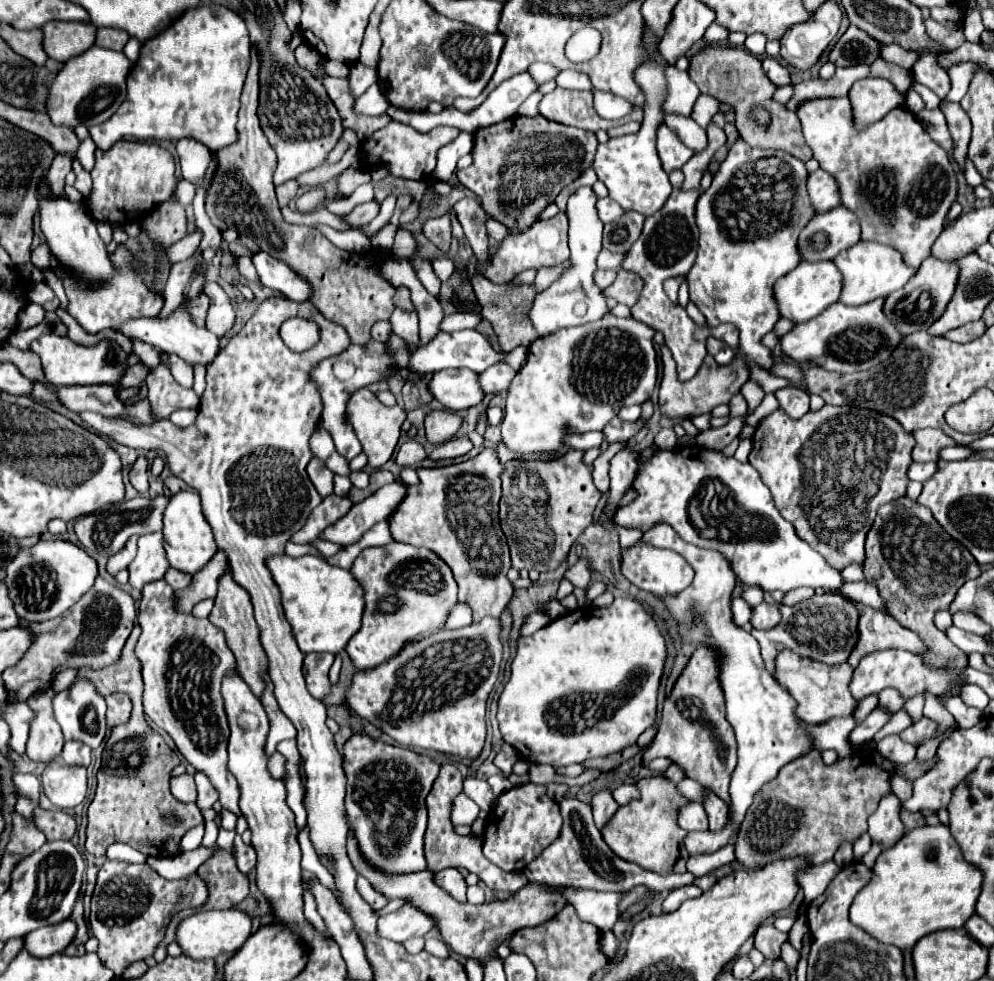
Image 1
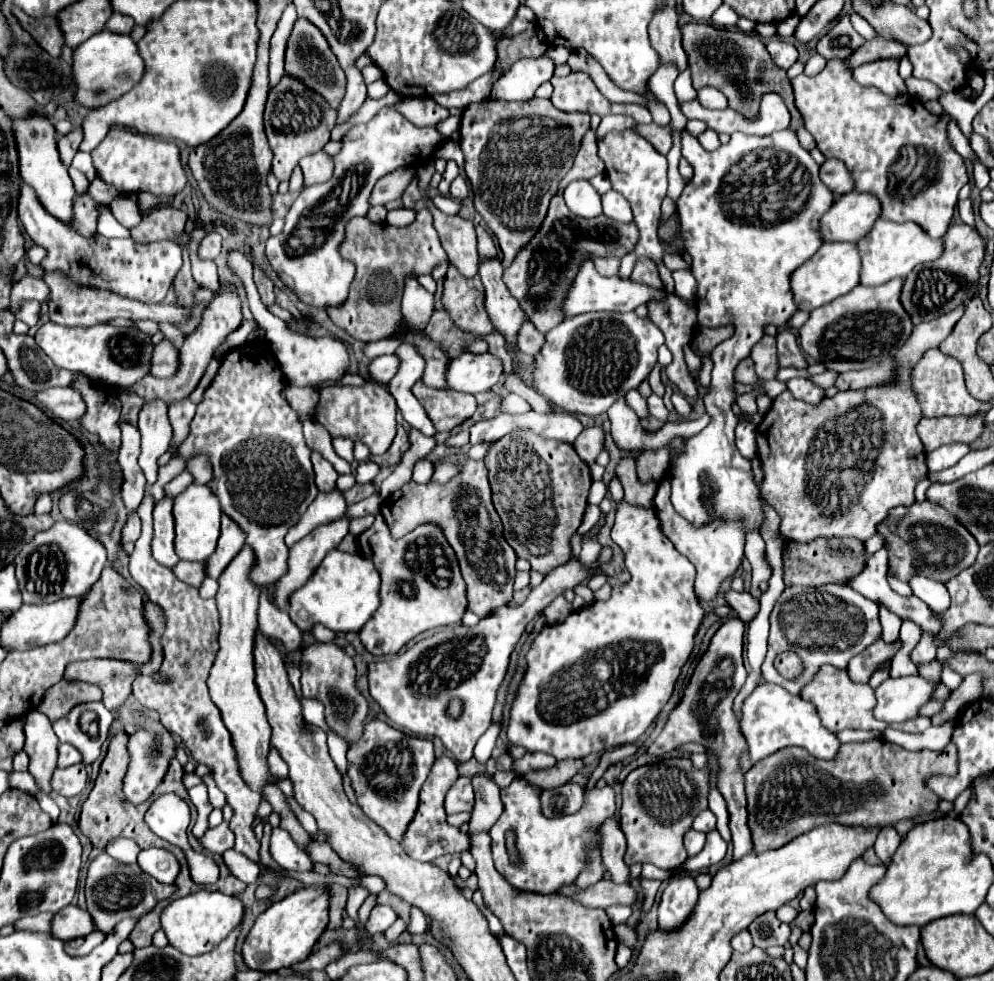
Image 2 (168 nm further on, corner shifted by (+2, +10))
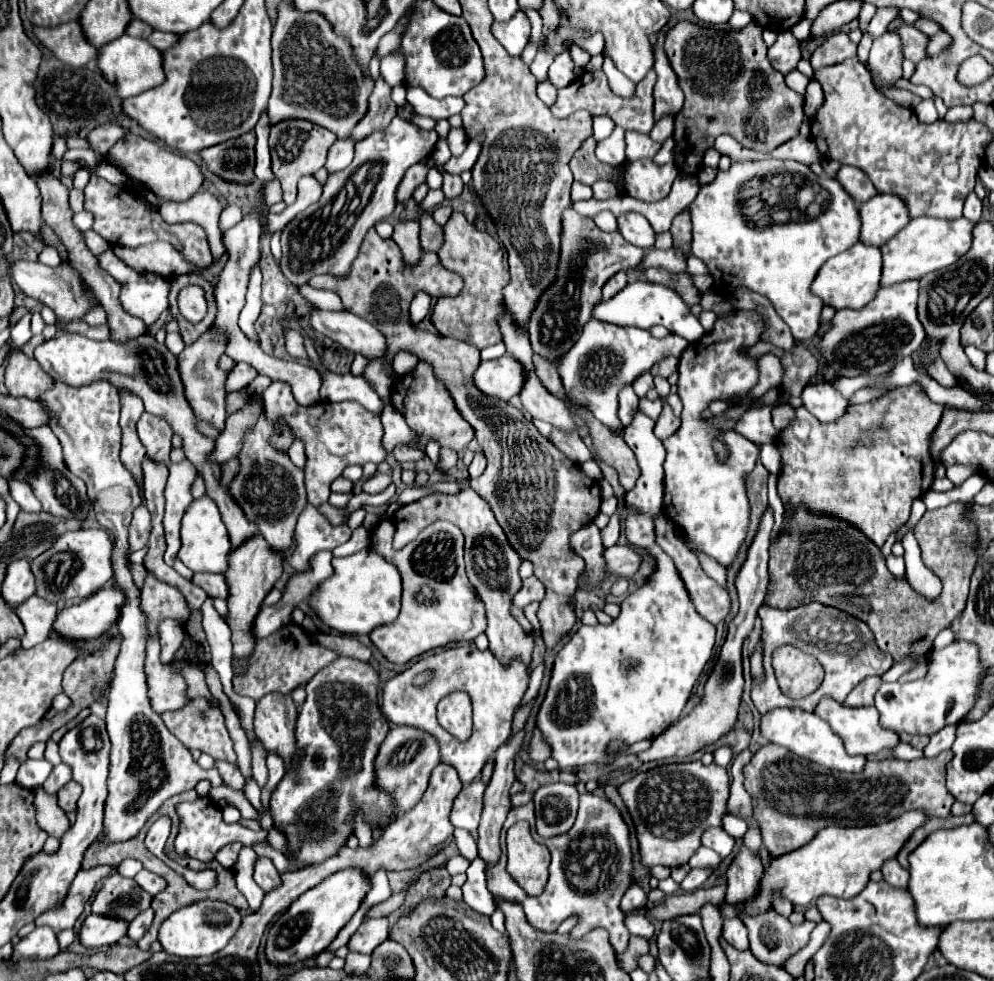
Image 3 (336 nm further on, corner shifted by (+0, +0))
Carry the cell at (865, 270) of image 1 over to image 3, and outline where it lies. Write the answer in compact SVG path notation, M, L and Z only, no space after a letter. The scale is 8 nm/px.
M933 216L913 218L901 232L897 232L887 244L881 246L883 252L881 284L891 286L903 280L919 280L933 270L941 270L955 264L971 248L973 228L975 224L971 220L965 220L963 216L957 220L943 220Z

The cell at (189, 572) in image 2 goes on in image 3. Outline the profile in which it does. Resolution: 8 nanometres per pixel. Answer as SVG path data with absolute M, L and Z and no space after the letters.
M195 574L193 582L197 586L201 586L213 598L227 598L229 596L225 574Z

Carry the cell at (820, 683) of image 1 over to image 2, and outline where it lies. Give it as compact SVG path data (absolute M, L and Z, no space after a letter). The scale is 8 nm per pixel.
M823 664L817 674L813 676L813 680L803 686L801 696L811 702L821 718L821 724L831 730L831 732L839 732L845 728L855 728L855 730L873 730L877 726L888 726L886 722L875 720L871 710L875 706L875 694L873 688L869 684L861 684L861 682L853 682L847 674L847 670L835 668L831 664Z

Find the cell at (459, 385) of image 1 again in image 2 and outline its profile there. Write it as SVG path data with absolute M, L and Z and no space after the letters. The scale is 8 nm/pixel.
M461 354L447 366L447 386L455 392L487 392L501 380L501 360L493 354Z

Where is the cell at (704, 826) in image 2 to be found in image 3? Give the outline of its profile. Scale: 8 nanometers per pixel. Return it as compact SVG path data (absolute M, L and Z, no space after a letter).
M723 828L705 830L701 840L703 840L703 846L715 850L721 858L727 858L733 852L733 848L735 848L735 838L729 836Z

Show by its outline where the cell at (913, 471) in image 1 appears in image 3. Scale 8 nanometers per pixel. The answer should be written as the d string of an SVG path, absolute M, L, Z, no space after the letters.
M955 466L955 468L949 468L949 470L947 470L947 478L949 478L955 486L961 486L969 476L971 476L971 474L969 474L969 468L957 468L957 466Z

